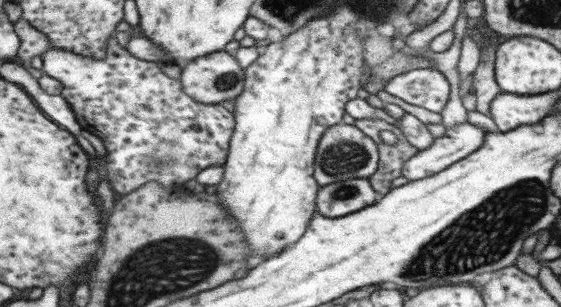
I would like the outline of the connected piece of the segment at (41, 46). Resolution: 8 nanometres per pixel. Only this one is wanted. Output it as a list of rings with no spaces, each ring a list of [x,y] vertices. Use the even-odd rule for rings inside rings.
[[[25,18],[16,21],[16,32],[20,35],[21,47],[17,51],[17,55],[21,60],[21,65],[31,71],[31,75],[35,79],[40,79],[41,72],[32,68],[30,63],[33,57],[42,56],[49,48],[51,48],[51,40],[49,36],[33,27]]]

